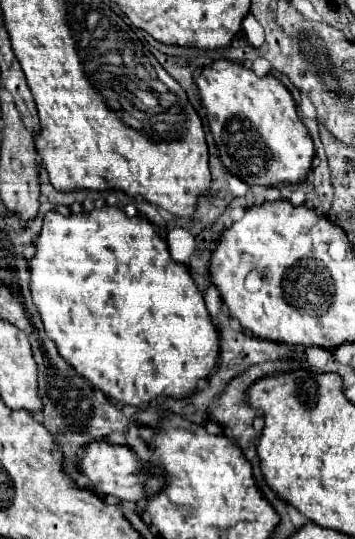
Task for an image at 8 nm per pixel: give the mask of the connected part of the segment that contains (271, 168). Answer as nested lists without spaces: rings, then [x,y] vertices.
[[[219,59],[197,77],[201,103],[207,107],[211,135],[219,147],[223,167],[247,185],[277,185],[305,181],[315,149],[307,127],[297,115],[295,101],[273,75],[257,77],[233,61]]]

